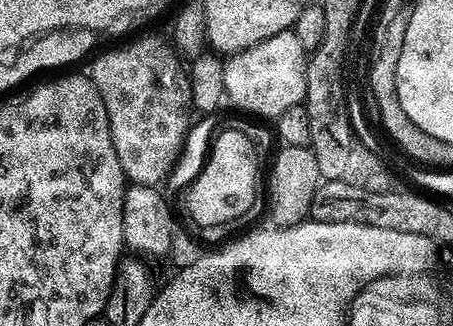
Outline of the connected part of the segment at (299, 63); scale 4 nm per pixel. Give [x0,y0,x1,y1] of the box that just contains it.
[224,29,307,117]

